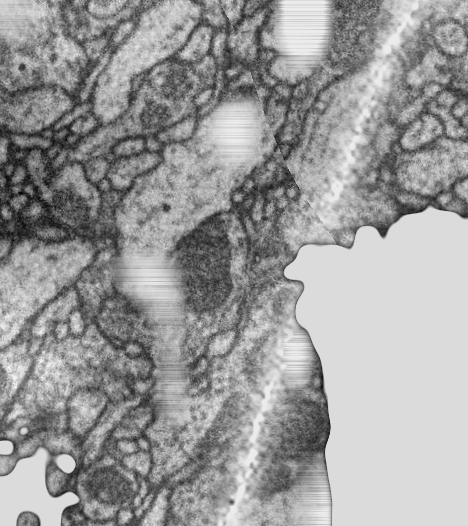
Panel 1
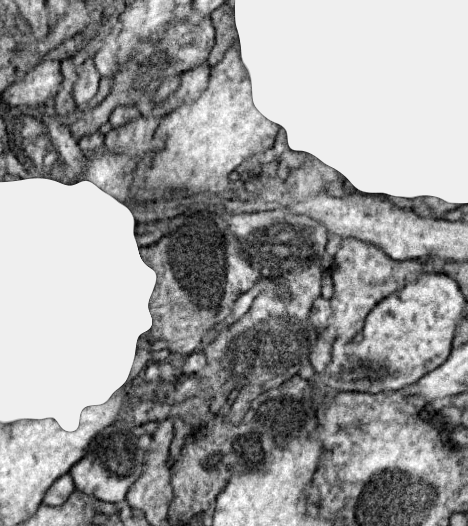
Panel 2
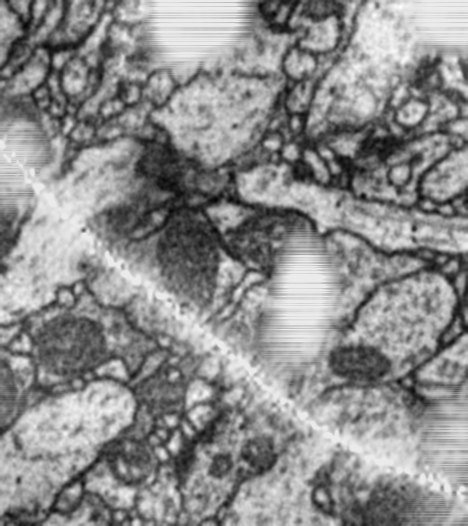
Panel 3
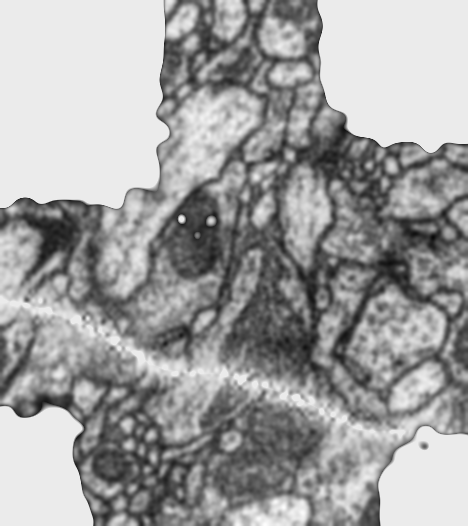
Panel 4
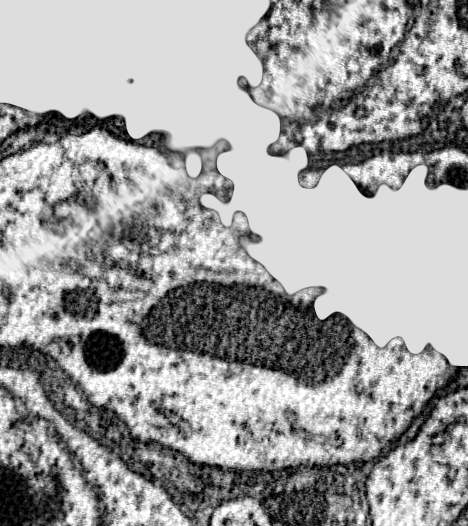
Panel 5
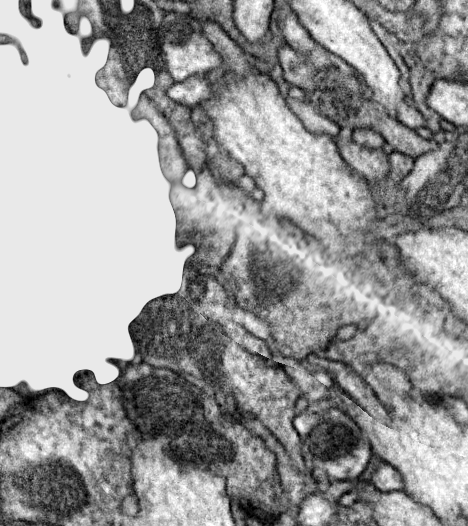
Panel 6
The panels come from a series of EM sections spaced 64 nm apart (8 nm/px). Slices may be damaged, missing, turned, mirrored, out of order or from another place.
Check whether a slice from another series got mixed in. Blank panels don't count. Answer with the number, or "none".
5

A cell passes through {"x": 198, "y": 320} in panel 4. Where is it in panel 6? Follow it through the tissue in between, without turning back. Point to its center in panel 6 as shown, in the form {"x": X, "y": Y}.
{"x": 246, "y": 319}

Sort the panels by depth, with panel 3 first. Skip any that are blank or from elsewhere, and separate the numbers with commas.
3, 2, 6, 1, 4

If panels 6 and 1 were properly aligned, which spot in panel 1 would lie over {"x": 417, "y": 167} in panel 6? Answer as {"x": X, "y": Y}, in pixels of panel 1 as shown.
{"x": 80, "y": 173}

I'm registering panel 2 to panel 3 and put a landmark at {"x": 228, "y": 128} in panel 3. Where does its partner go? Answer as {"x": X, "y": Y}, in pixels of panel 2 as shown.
{"x": 238, "y": 135}

